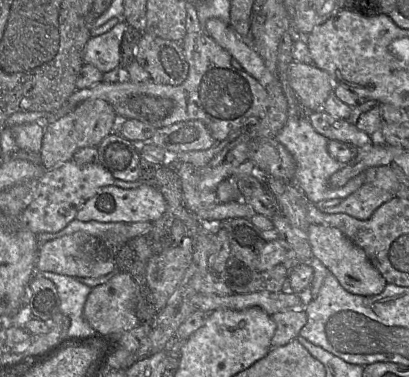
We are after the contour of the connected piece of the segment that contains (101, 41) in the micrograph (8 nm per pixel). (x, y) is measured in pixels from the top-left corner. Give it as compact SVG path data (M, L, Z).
M121 20L108 32L91 36L84 49L83 62L106 73L121 66L121 42L128 24Z

